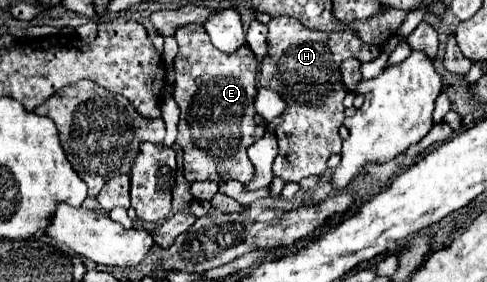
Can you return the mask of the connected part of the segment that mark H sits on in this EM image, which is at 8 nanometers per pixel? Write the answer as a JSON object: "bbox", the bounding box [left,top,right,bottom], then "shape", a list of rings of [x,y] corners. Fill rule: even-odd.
{"bbox":[260,17,380,183],"shape":[[[274,17],[268,23],[268,55],[262,57],[260,65],[260,85],[266,89],[276,91],[286,101],[286,111],[280,115],[280,123],[276,125],[276,139],[278,139],[278,157],[274,159],[272,173],[274,177],[280,177],[284,183],[298,183],[300,179],[308,175],[324,173],[326,161],[332,153],[340,153],[342,139],[338,135],[338,129],[344,121],[344,97],[346,87],[342,83],[340,75],[340,63],[348,57],[356,57],[360,61],[372,61],[378,57],[380,47],[366,45],[354,31],[340,31],[340,33],[324,33],[324,31],[310,31],[304,29],[300,21],[294,21],[294,17]]]}

